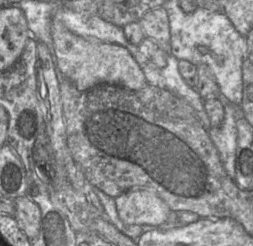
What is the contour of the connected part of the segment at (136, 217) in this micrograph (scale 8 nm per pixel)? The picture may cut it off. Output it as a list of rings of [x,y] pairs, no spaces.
[[[138,188],[138,189],[129,190],[125,193],[115,197],[115,203],[116,203],[116,209],[117,209],[117,212],[118,212],[120,219],[126,225],[142,225],[145,227],[160,227],[160,226],[164,225],[167,221],[169,221],[169,219],[172,218],[173,213],[176,213],[176,212],[172,212],[170,207],[165,203],[165,201],[163,201],[161,199],[161,197],[155,191],[153,191],[151,189],[147,189],[147,188]]]

